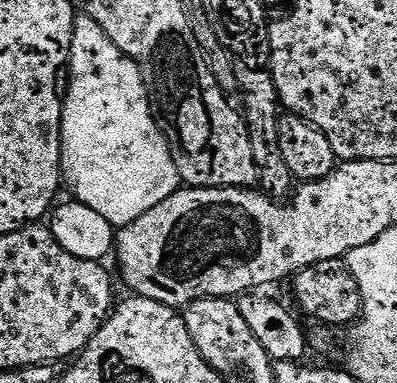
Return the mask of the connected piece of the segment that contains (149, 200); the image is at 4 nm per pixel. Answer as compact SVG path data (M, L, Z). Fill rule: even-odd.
M83 16L78 19L75 23L75 33L71 35L71 52L69 55L69 71L71 70L71 83L67 86L67 94L65 90L65 97L61 102L61 178L65 183L66 189L67 186L72 190L74 201L80 202L81 204L85 204L89 208L93 208L93 212L97 212L97 216L105 216L105 220L109 223L112 228L122 228L124 226L128 226L129 224L133 224L133 220L137 220L137 216L145 216L145 212L149 212L149 208L153 208L157 204L161 204L161 200L165 200L175 193L176 190L180 189L181 179L179 173L177 172L177 168L175 167L175 161L173 160L173 156L171 155L171 148L167 145L167 140L164 138L163 133L159 131L159 124L155 121L155 116L151 112L151 102L147 99L147 89L145 88L145 84L143 83L143 77L141 76L141 72L139 71L139 66L137 63L133 61L131 58L126 58L122 52L120 52L114 44L110 42L109 39L103 34L103 29L98 26L97 23L94 22L93 19Z

